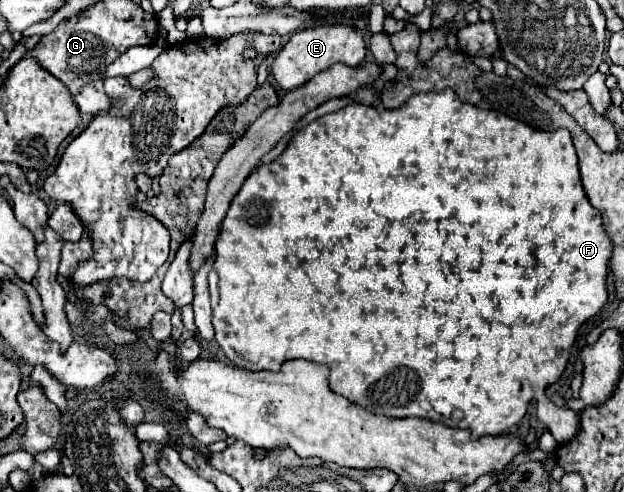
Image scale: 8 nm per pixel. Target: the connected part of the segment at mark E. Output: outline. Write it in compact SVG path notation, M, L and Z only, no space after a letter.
M335 20L327 22L325 26L315 26L315 28L305 28L301 32L295 32L289 42L285 44L285 48L281 52L277 52L273 64L271 64L271 74L277 82L277 86L285 92L297 88L297 86L303 86L305 82L309 82L315 74L327 70L329 66L341 62L341 64L347 64L351 68L359 66L365 58L365 42L363 42L363 36L347 26L347 24L339 24Z

